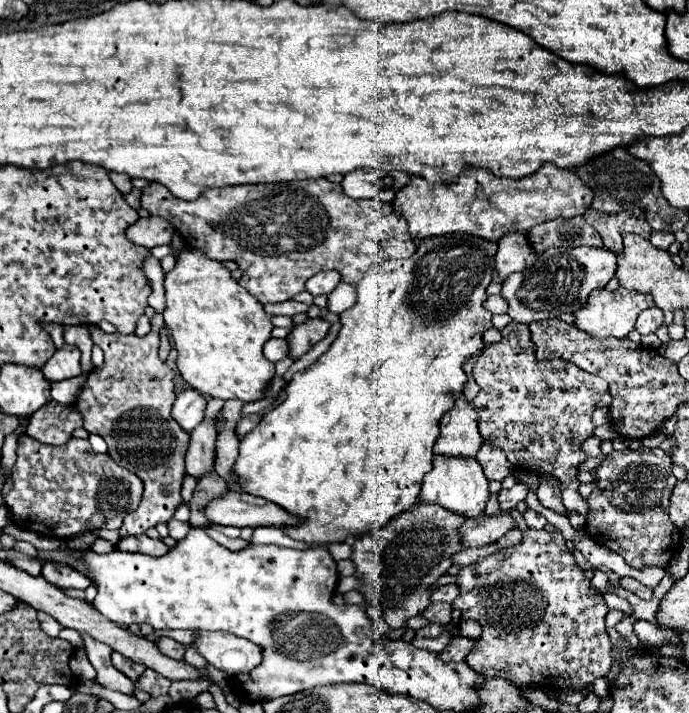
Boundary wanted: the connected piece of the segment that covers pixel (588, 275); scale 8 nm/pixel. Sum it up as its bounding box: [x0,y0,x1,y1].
[501,247,617,323]

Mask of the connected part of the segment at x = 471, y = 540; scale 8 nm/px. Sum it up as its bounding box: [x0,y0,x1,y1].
[459,513,517,547]

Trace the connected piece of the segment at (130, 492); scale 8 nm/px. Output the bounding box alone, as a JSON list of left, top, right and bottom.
[5,437,143,539]

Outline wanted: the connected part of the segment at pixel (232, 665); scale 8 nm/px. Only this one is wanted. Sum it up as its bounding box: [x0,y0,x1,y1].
[195,631,263,675]

